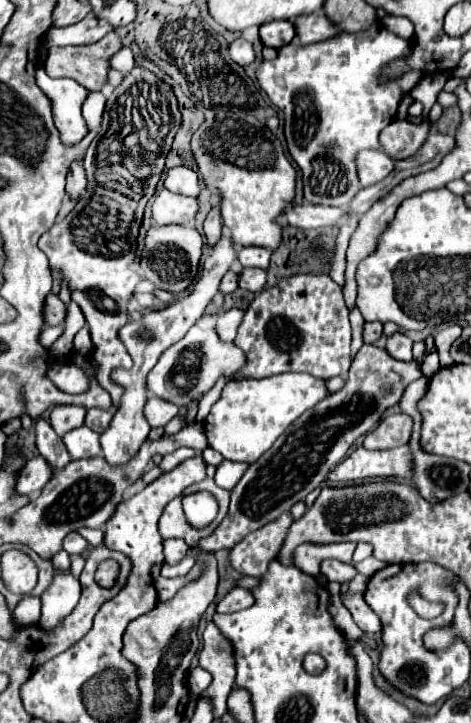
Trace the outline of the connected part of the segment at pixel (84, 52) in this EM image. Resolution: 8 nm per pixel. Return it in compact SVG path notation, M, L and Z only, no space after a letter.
M116 33L86 47L52 47L46 59L46 73L54 79L70 77L88 91L100 91L108 75L108 59L122 47Z

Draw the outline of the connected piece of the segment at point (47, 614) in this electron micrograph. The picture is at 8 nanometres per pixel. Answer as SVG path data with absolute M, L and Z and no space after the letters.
M56 569L50 587L42 593L42 617L38 625L42 629L56 627L76 607L78 599L80 599L78 577L74 577L70 571Z

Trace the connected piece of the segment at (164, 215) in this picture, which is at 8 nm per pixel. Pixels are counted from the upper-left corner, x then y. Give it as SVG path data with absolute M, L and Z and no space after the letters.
M164 187L154 193L152 219L158 225L178 223L178 225L192 227L196 211L198 211L198 203L194 197L184 197L184 195L172 193Z

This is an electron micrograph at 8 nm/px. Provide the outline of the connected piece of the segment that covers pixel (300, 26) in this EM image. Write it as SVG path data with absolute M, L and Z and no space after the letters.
M310 13L308 17L296 17L294 25L296 25L296 35L302 45L324 41L324 39L330 39L336 33L340 33L338 25L334 25L324 13L320 13L320 15Z

